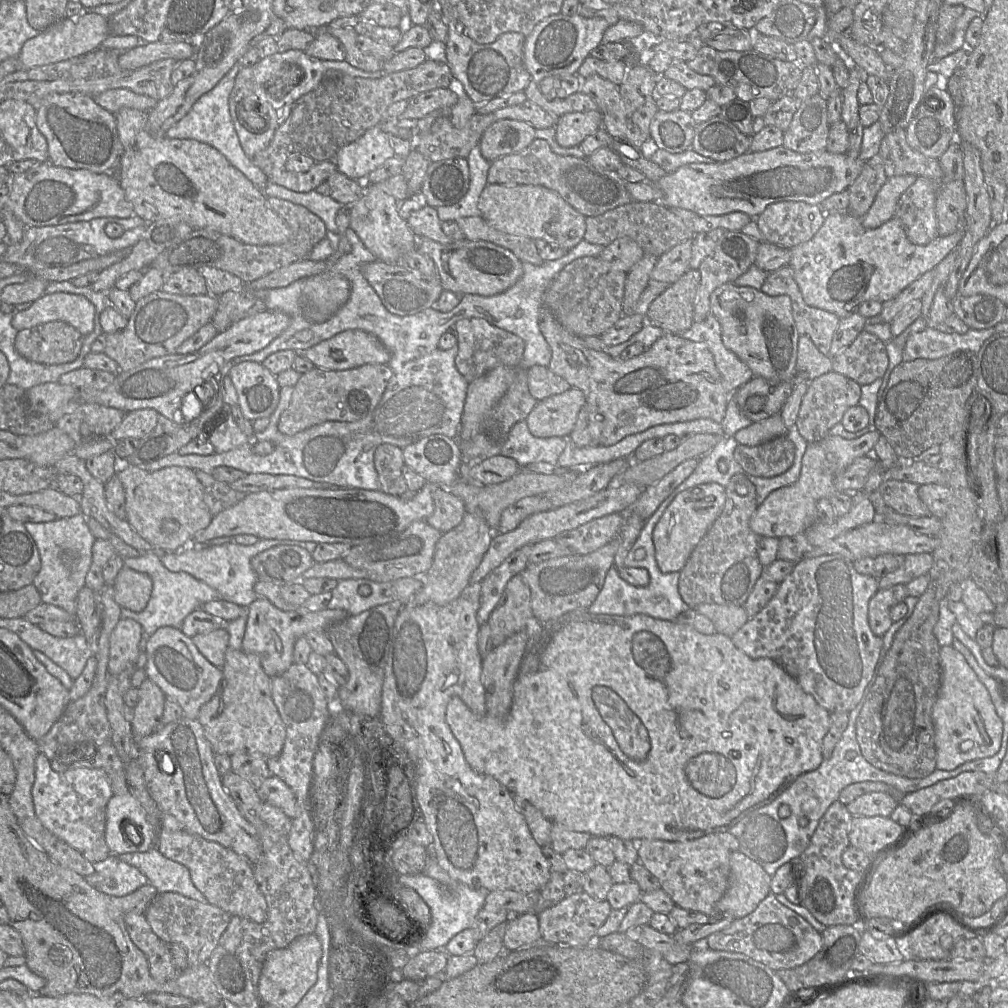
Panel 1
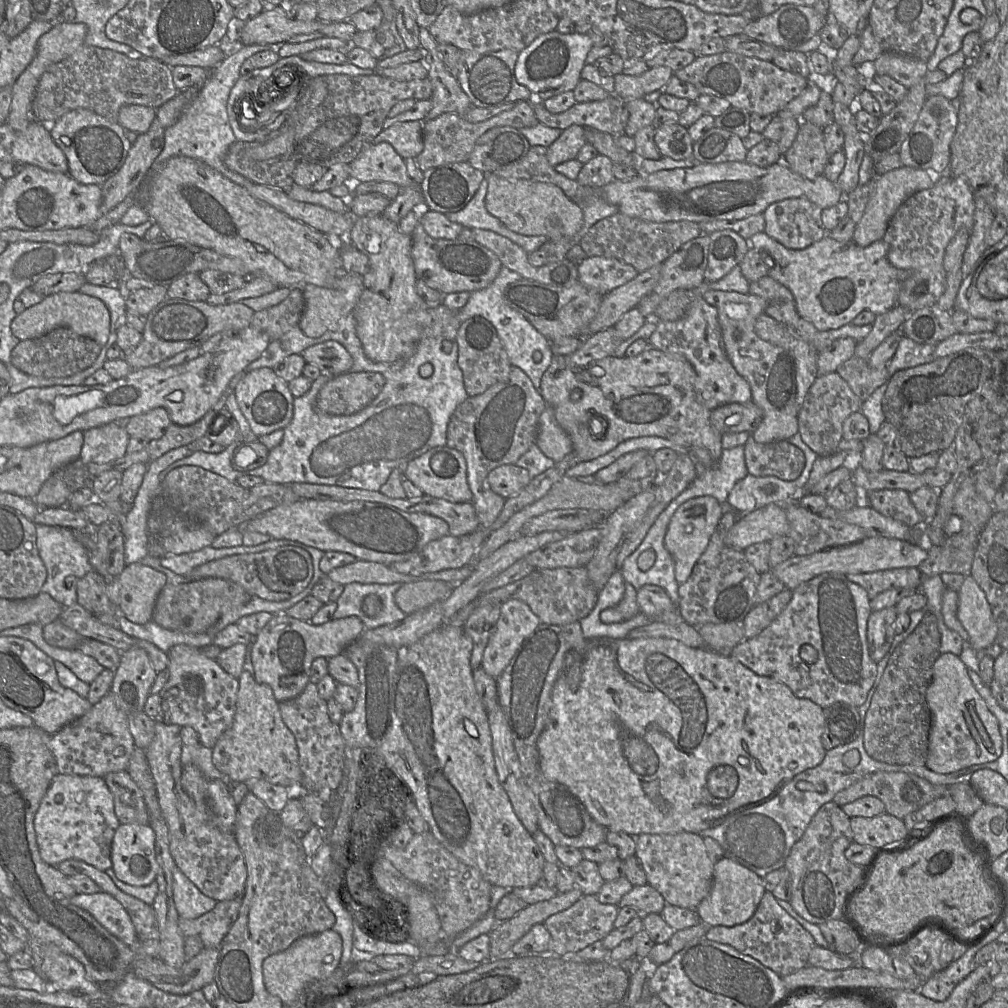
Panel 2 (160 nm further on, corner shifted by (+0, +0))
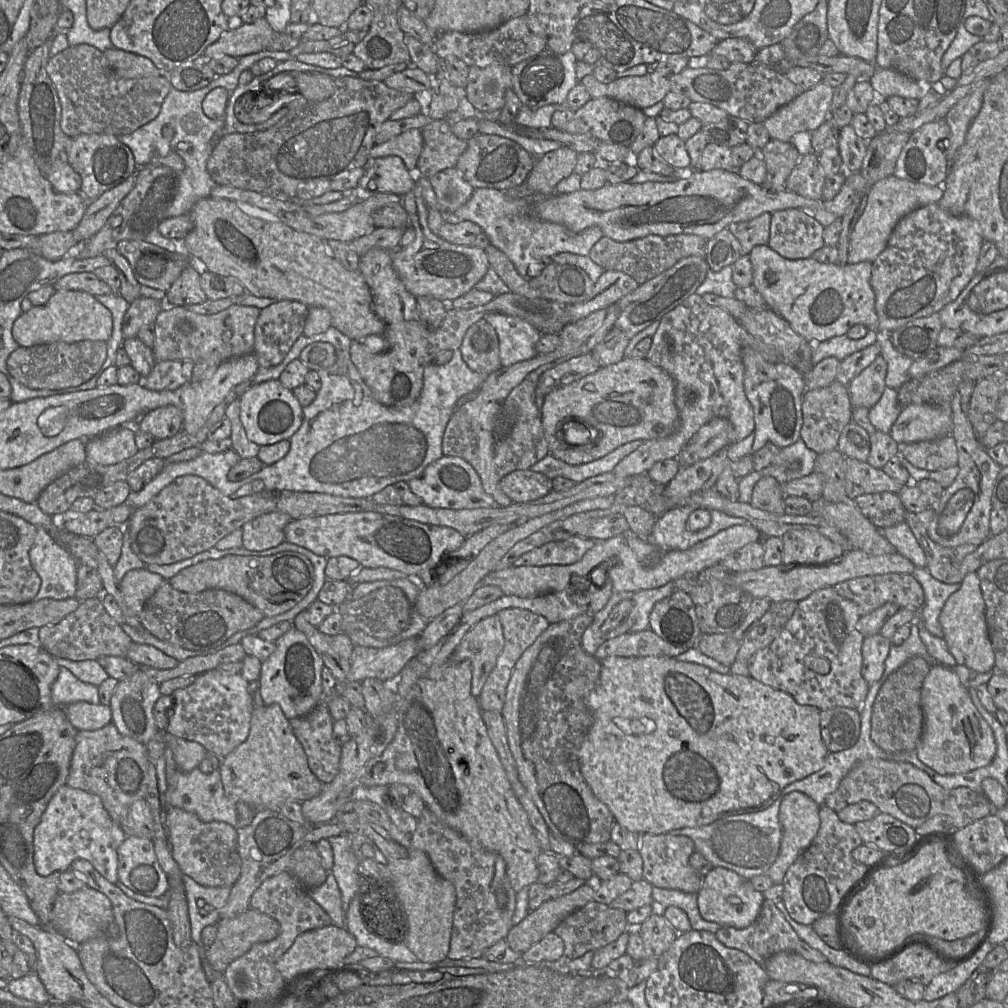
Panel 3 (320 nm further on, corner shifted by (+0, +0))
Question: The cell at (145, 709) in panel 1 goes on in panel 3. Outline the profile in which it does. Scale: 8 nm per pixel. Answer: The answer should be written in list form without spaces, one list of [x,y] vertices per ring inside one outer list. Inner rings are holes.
[[[166,807],[165,811],[172,856],[182,874],[203,886],[232,886],[241,874],[237,828],[225,822],[203,822],[180,808]]]

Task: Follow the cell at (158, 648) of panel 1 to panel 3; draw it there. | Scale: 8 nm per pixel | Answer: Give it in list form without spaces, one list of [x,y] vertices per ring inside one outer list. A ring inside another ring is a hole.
[[[217,668],[197,676],[190,686],[173,692],[173,709],[166,732],[201,744],[208,752],[225,757],[248,737],[255,708],[249,682],[240,674],[229,674]]]

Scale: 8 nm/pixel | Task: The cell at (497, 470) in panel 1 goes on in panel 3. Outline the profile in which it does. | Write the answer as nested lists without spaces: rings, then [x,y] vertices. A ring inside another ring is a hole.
[[[530,469],[516,470],[505,475],[499,485],[512,503],[536,501],[552,490],[551,479]]]

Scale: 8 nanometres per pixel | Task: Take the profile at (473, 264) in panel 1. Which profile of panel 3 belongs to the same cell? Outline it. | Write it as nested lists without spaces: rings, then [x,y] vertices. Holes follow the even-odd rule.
[[[416,181],[410,192],[402,197],[410,226],[415,230],[414,241],[392,255],[392,265],[403,285],[413,296],[431,296],[443,302],[466,294],[484,277],[490,264],[485,250],[475,246],[455,245],[434,234],[428,226],[428,207],[422,187]]]

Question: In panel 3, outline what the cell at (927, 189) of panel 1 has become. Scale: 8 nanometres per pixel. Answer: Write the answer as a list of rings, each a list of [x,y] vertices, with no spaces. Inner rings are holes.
[[[938,203],[921,206],[901,218],[894,227],[887,247],[872,264],[871,287],[878,315],[876,331],[889,335],[906,324],[934,313],[955,301],[976,273],[984,239],[976,222],[968,216],[955,216],[942,210]]]

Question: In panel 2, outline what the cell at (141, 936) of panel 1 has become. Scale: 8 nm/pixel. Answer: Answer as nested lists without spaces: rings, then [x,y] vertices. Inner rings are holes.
[[[106,892],[75,894],[71,903],[89,912],[106,930],[126,945],[137,948],[138,938],[122,904]]]

